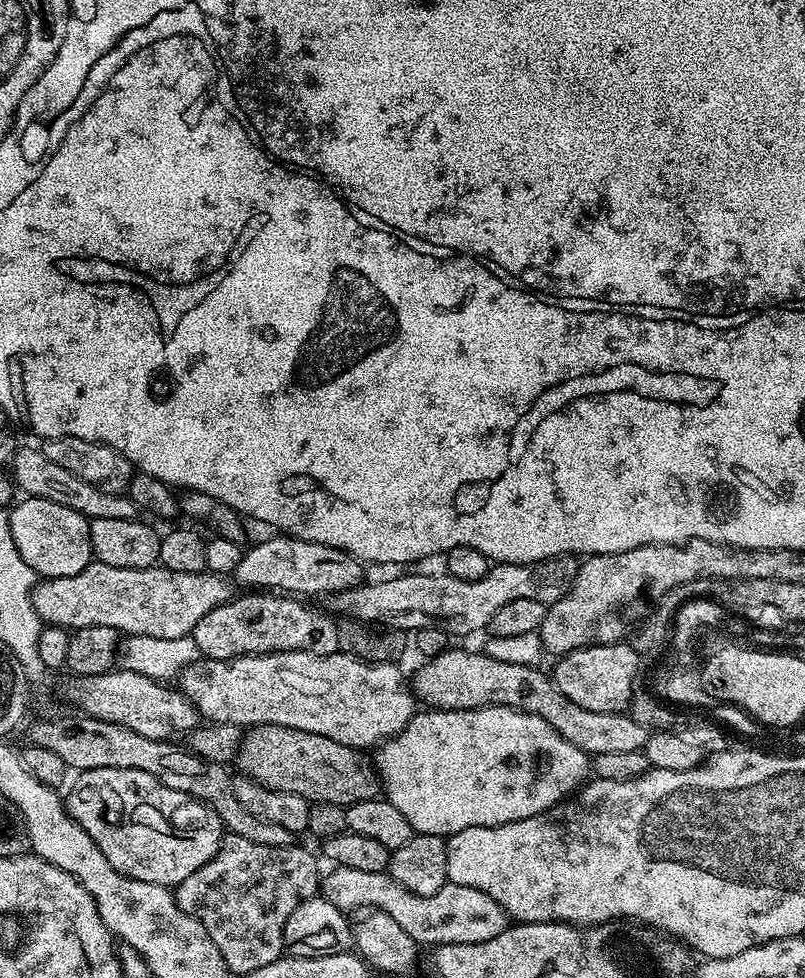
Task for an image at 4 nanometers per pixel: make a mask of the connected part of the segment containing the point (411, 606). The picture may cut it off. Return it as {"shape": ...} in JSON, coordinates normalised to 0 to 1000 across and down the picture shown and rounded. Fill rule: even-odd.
{"shape":[[[712,567],[689,569],[682,573],[670,573],[666,577],[612,576],[600,591],[589,595],[574,595],[574,591],[564,591],[555,587],[530,589],[527,585],[517,585],[513,589],[492,589],[488,593],[472,593],[468,597],[453,595],[443,601],[419,605],[411,610],[414,622],[411,625],[424,626],[421,629],[427,632],[445,634],[458,640],[476,640],[482,644],[516,644],[550,640],[558,647],[568,646],[571,650],[579,649],[580,646],[600,647],[616,625],[629,620],[629,616],[639,616],[639,611],[665,611],[666,615],[680,619],[693,616],[693,611],[703,608],[709,601],[720,578],[722,574]]]}

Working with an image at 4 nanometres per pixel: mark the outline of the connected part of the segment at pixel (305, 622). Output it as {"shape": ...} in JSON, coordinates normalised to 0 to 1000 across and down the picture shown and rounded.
{"shape":[[[328,603],[311,608],[286,611],[261,628],[255,628],[241,640],[237,652],[250,672],[261,675],[284,675],[297,671],[319,671],[332,667],[388,667],[409,671],[422,666],[421,637],[406,625],[393,627],[381,622],[376,612],[363,607],[334,607]]]}

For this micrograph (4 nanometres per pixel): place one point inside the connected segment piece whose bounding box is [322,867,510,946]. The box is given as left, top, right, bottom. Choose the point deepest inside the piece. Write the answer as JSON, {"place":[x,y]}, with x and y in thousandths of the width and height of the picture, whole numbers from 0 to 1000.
{"place":[564,934]}

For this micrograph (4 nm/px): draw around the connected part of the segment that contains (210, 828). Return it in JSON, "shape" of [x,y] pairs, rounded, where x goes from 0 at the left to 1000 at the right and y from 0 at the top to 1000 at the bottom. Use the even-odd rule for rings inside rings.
{"shape":[[[128,785],[127,787],[107,787],[88,799],[89,807],[82,810],[84,830],[117,857],[122,869],[132,873],[132,881],[147,890],[157,898],[166,898],[171,902],[186,902],[217,906],[225,904],[246,885],[256,885],[266,873],[271,873],[281,848],[271,832],[258,822],[226,812],[226,808],[211,808],[191,791],[181,787],[147,787]]]}

